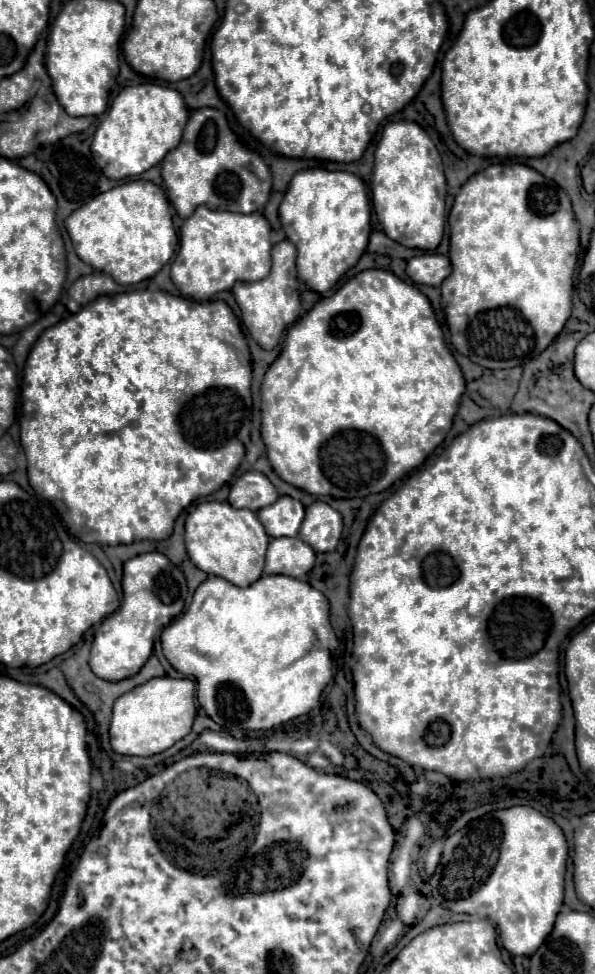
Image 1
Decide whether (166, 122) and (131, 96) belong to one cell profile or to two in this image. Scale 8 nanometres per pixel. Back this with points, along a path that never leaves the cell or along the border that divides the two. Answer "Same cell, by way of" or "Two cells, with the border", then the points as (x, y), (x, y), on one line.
Same cell, by way of (165, 123), (149, 118), (140, 109)

